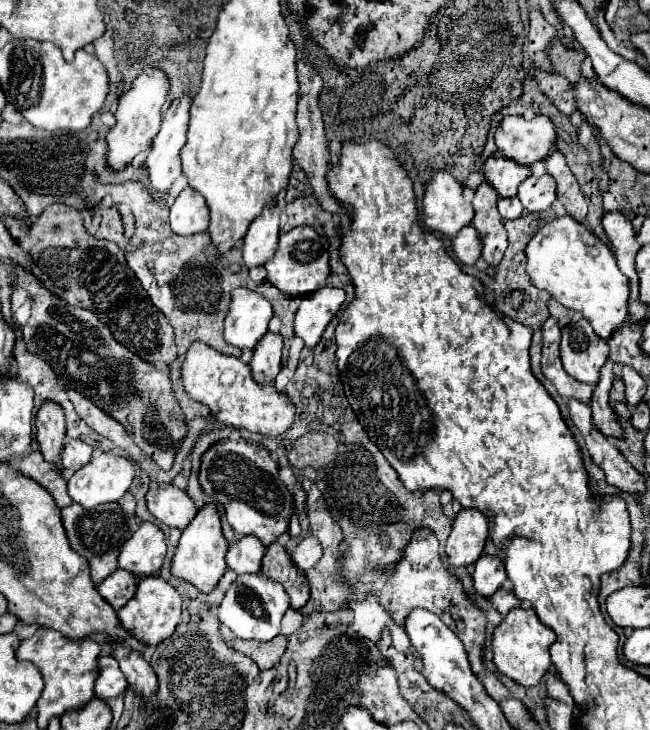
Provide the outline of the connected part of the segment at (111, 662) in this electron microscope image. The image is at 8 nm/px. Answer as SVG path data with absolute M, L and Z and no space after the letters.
M100 656L98 658L98 670L100 676L96 680L96 696L106 700L106 698L114 698L118 694L122 694L126 690L126 678L122 674L122 670L118 668L118 662L114 656Z

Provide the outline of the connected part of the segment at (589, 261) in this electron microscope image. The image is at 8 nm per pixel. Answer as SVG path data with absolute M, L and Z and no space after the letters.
M558 216L552 222L546 222L528 242L526 246L526 272L532 280L532 284L540 290L546 290L556 298L562 306L580 312L590 324L594 326L594 332L606 340L610 334L628 318L628 278L618 270L612 250L596 238L596 234L588 232L584 222L574 220L572 216Z

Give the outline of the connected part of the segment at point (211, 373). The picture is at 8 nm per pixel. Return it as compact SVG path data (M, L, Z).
M192 342L182 364L180 364L182 384L186 394L210 408L210 414L232 428L244 428L264 436L278 436L290 428L294 422L294 406L284 396L278 394L274 384L260 386L254 382L250 366L240 358L232 358L216 352L204 342Z

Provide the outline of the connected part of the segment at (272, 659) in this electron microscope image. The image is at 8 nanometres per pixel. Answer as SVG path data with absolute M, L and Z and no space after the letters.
M276 636L270 642L252 642L252 640L230 640L228 642L230 648L234 648L236 652L242 652L246 656L250 656L260 670L270 670L272 666L278 664L280 656L284 654L286 648L286 638L284 636Z

